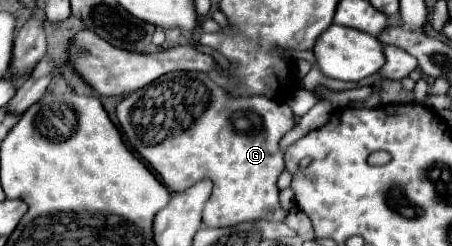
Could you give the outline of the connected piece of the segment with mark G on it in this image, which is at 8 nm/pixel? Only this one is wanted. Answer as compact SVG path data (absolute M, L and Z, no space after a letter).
M171 72L123 98L117 104L117 118L129 144L141 152L173 192L181 192L203 178L213 180L213 194L203 208L205 226L235 226L247 220L281 222L285 218L287 212L279 206L277 178L285 170L279 140L295 128L295 118L291 118L287 104L265 96L231 96L205 72Z

